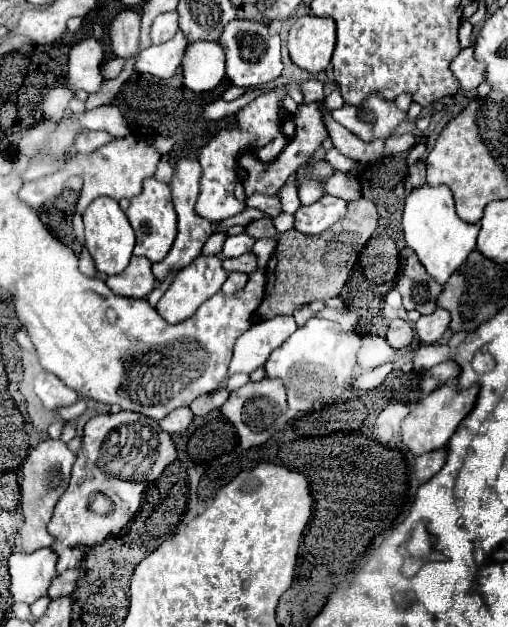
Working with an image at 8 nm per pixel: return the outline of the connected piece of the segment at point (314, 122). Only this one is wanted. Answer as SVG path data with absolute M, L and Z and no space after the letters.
M333 91L331 95L327 95L323 101L319 103L311 103L311 105L299 105L299 111L295 117L295 121L287 119L283 121L283 133L287 137L291 137L291 141L285 145L285 149L281 151L281 155L277 159L273 159L271 163L261 163L257 161L253 155L243 155L239 159L239 165L247 171L247 179L243 183L245 187L245 193L247 197L251 197L253 193L261 193L261 195L277 195L279 189L285 185L285 181L289 179L291 173L295 173L297 169L301 167L307 167L313 153L323 145L323 141L329 137L329 131L323 123L323 117L325 117L325 111L333 111L333 109L339 109L343 105L343 97L339 91Z

